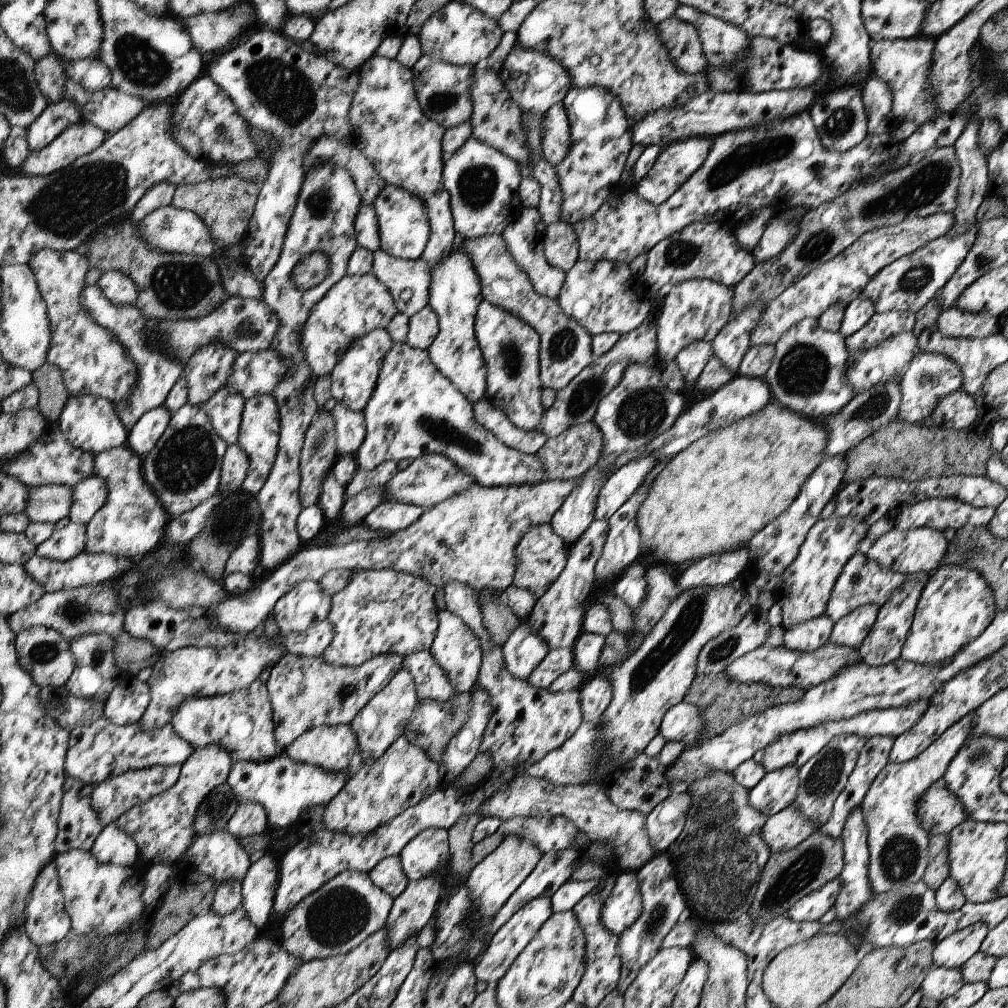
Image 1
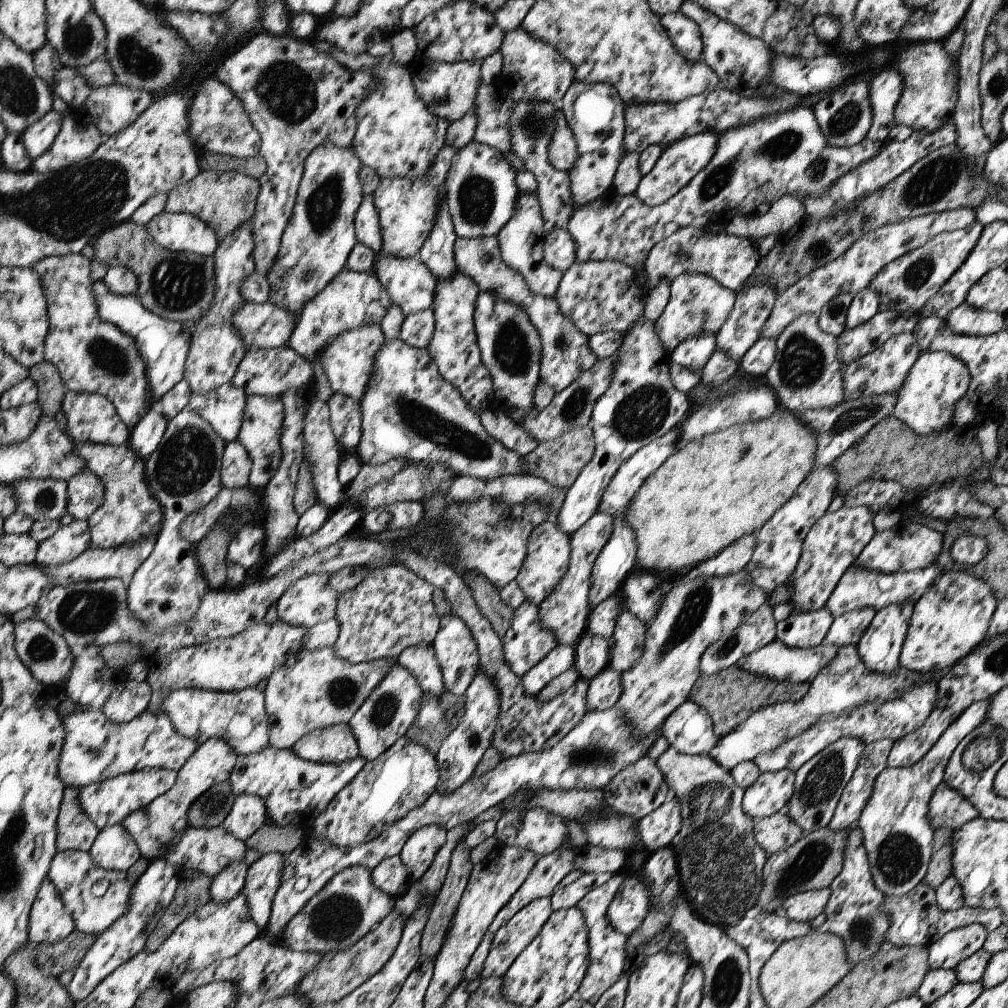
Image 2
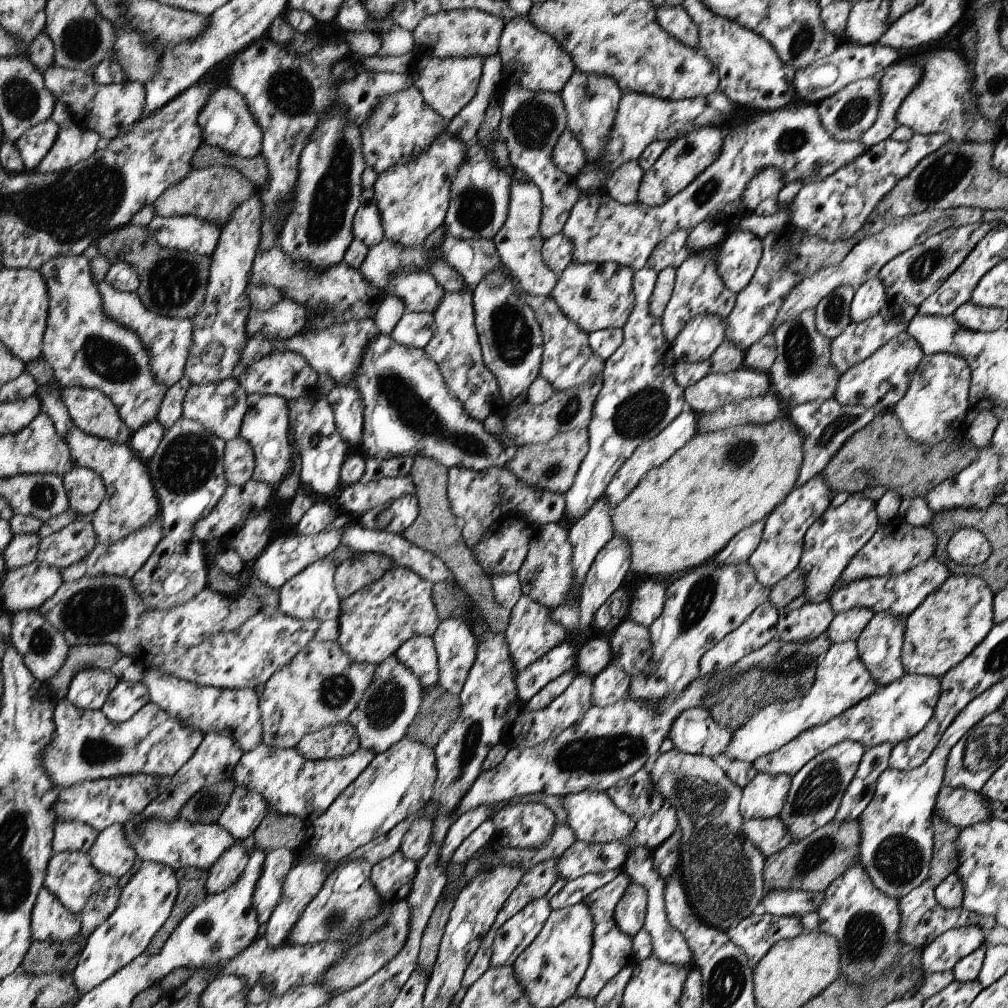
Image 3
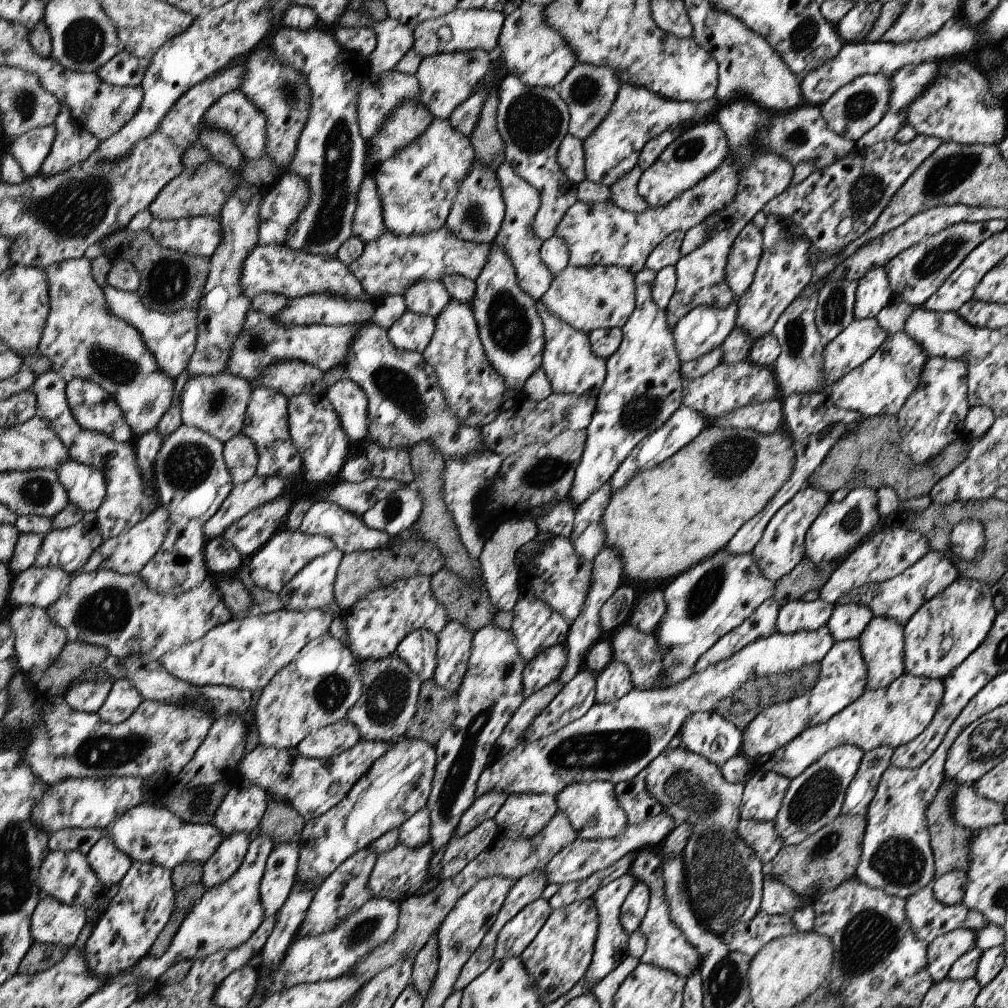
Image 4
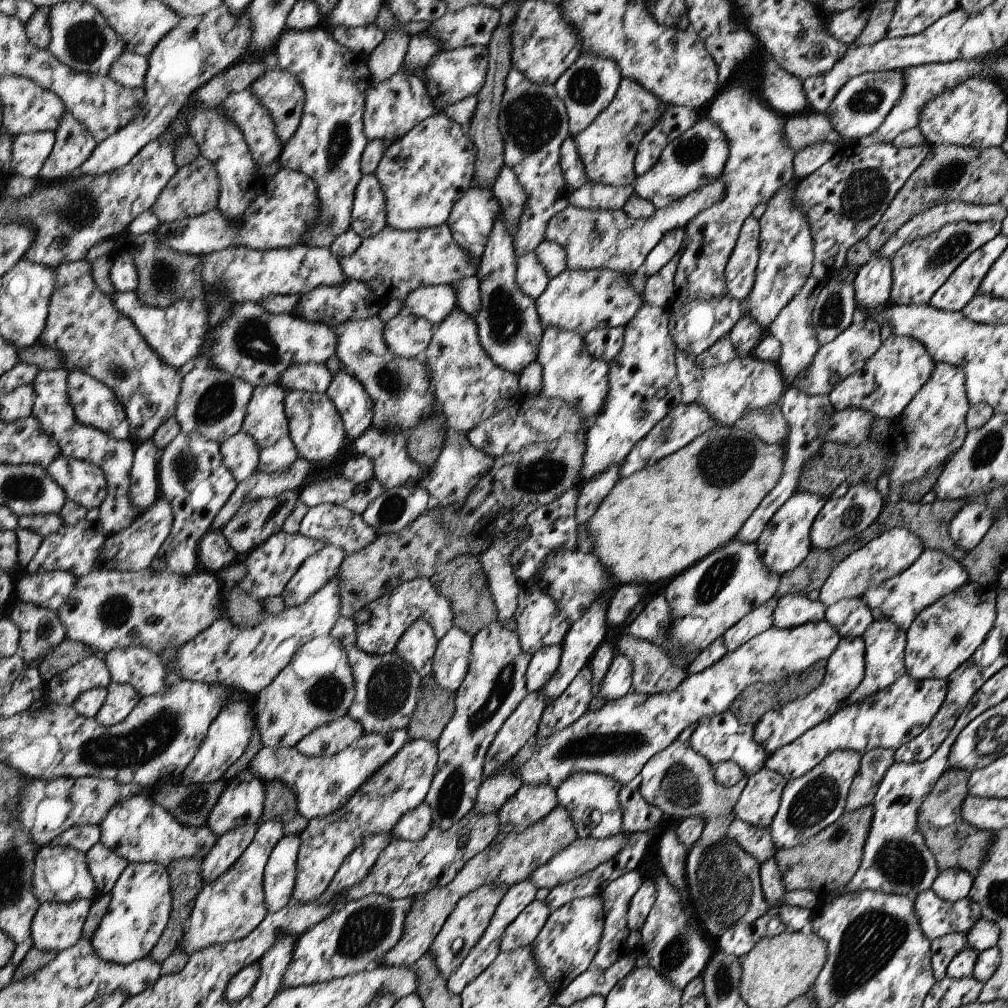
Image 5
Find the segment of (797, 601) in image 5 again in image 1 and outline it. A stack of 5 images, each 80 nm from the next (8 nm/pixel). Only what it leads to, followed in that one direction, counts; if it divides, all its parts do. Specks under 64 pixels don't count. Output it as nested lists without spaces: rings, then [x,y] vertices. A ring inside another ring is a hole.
[[[825,614],[785,628],[784,646],[800,652],[812,652],[830,642],[834,621]]]

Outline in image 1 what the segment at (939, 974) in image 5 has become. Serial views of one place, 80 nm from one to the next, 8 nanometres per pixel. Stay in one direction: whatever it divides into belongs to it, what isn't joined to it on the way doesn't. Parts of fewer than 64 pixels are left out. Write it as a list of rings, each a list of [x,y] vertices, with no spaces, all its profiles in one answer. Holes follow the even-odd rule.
[[[975,922],[937,942],[933,950],[934,966],[961,967],[980,950],[980,945],[987,937],[989,929],[987,922]]]

